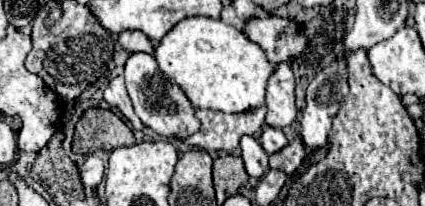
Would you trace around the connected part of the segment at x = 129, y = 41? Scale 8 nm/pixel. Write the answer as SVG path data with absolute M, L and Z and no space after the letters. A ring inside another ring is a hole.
M125 30L119 34L119 42L127 52L153 52L153 42L141 30Z

